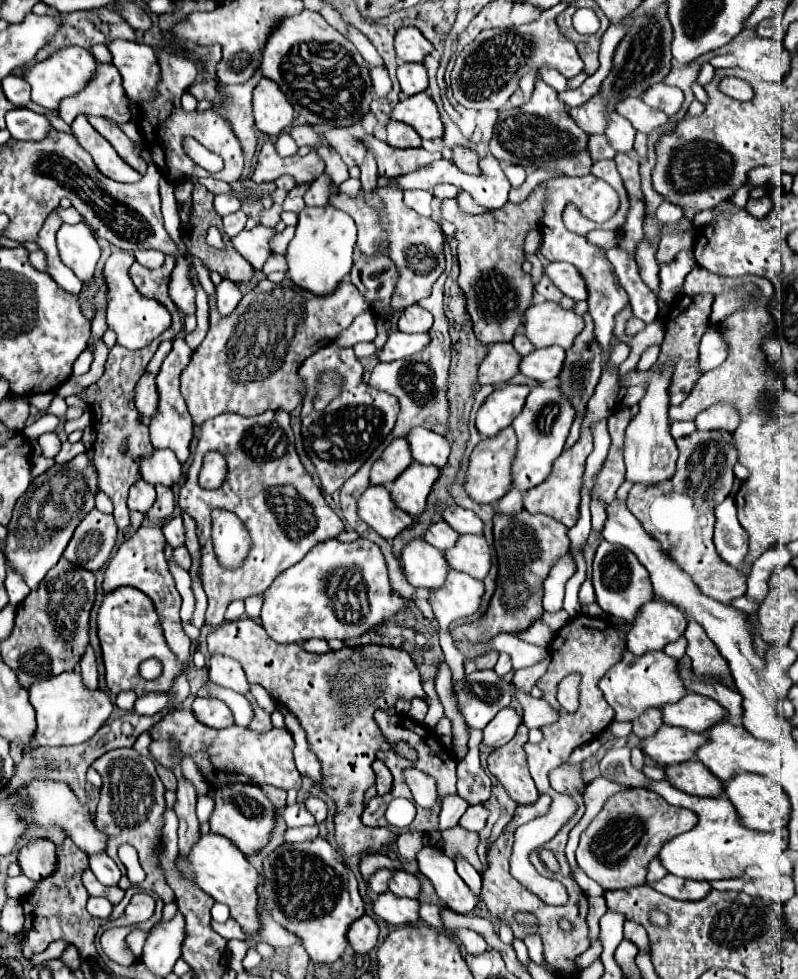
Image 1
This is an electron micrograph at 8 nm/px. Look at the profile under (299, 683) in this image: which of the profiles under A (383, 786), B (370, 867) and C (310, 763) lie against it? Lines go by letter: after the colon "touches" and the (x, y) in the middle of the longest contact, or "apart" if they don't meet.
A: touches (374, 771)
B: touches (367, 851)
C: touches (306, 739)

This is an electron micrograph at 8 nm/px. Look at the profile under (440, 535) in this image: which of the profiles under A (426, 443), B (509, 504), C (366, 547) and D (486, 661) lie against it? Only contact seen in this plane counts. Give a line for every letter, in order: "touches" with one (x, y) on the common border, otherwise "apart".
A: apart
B: apart
C: apart
D: apart

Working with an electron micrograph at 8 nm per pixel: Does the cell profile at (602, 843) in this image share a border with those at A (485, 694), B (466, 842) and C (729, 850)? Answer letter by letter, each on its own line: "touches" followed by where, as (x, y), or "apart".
A: apart
B: apart
C: touches (674, 806)

